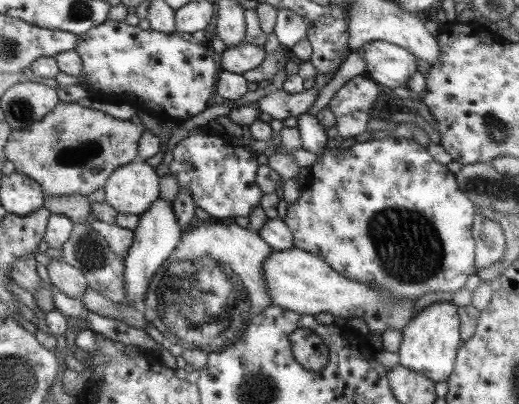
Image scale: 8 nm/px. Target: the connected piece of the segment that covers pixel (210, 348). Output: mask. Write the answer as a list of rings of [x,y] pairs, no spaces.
[[[196,221],[191,228],[181,234],[180,244],[173,249],[172,255],[168,257],[168,260],[157,269],[155,275],[149,280],[147,291],[140,305],[144,319],[152,323],[159,333],[162,333],[165,344],[175,343],[175,345],[179,345],[182,349],[199,350],[205,353],[205,355],[209,353],[219,353],[221,350],[229,349],[230,346],[237,343],[237,341],[241,339],[241,336],[244,335],[252,317],[267,308],[269,304],[272,304],[271,294],[268,293],[267,286],[264,285],[263,276],[263,265],[265,260],[271,255],[272,247],[269,247],[268,243],[265,243],[264,239],[261,238],[260,234],[257,232],[253,233],[252,230],[247,231],[246,228],[243,229],[243,227],[239,227],[239,225],[235,223],[222,224],[216,221],[212,224],[203,224]]]

